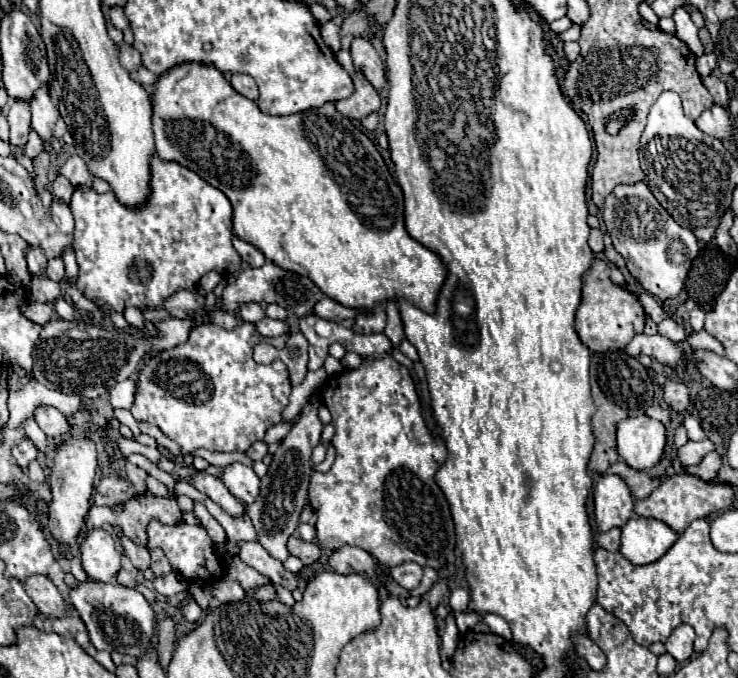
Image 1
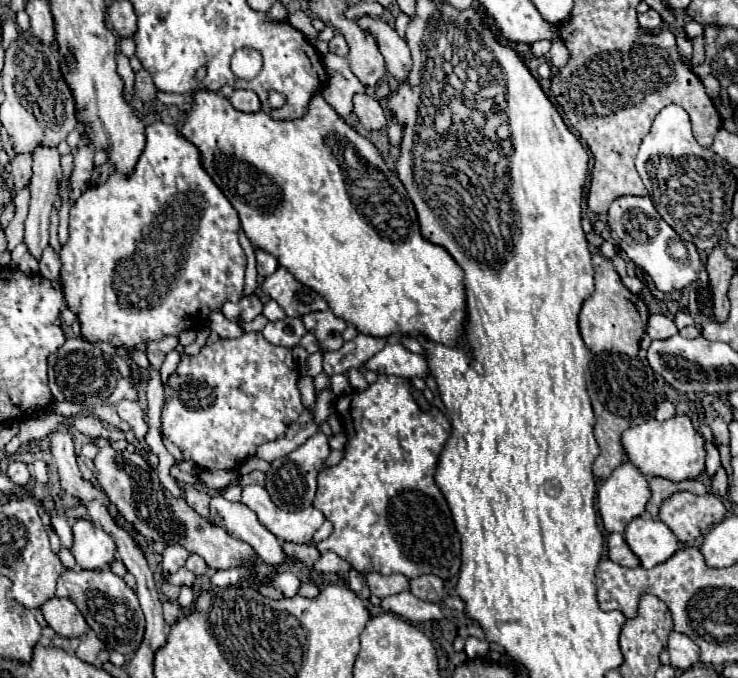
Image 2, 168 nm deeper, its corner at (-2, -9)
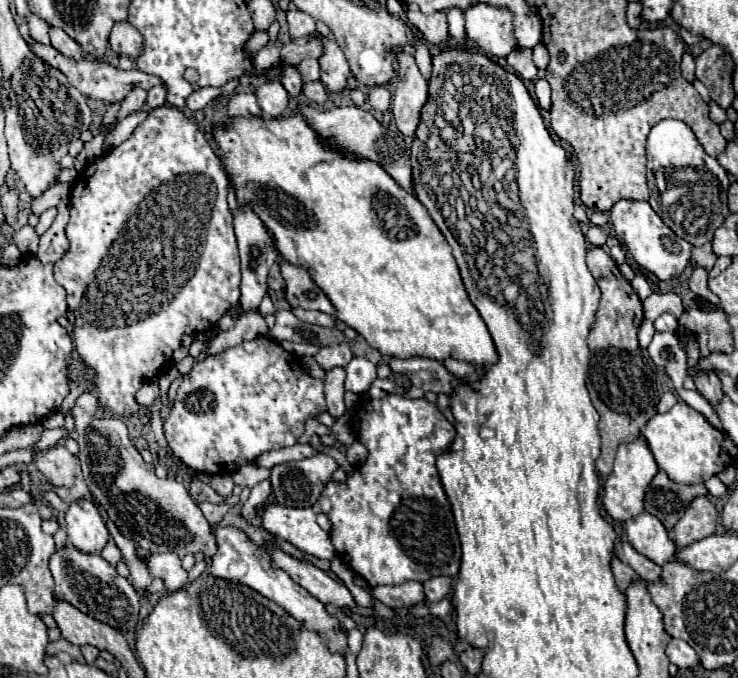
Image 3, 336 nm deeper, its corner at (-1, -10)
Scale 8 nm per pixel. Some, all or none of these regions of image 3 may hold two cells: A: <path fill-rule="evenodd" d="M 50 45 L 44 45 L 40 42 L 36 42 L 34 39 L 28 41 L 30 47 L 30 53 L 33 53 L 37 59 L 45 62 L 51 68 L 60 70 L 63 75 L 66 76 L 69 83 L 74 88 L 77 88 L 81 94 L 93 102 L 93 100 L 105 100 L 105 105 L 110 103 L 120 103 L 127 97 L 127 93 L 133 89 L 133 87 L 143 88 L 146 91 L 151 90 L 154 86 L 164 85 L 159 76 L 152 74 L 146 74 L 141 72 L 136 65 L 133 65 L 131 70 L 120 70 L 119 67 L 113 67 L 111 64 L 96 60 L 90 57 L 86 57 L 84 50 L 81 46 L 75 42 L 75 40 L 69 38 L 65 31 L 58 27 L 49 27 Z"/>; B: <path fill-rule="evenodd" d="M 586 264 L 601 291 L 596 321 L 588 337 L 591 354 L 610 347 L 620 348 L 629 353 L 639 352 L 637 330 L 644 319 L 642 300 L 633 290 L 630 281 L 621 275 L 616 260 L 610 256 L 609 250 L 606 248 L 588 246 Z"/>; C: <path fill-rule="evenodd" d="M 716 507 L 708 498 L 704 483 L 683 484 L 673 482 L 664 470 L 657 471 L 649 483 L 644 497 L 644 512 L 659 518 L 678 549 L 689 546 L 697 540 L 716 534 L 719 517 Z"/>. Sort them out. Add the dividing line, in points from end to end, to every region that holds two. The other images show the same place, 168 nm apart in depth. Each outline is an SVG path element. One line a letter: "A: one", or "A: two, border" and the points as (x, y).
A: two, border (49, 45), (75, 61), (86, 57)
B: one
C: two, border (707, 496), (698, 496), (683, 512), (683, 515), (672, 527), (670, 533)

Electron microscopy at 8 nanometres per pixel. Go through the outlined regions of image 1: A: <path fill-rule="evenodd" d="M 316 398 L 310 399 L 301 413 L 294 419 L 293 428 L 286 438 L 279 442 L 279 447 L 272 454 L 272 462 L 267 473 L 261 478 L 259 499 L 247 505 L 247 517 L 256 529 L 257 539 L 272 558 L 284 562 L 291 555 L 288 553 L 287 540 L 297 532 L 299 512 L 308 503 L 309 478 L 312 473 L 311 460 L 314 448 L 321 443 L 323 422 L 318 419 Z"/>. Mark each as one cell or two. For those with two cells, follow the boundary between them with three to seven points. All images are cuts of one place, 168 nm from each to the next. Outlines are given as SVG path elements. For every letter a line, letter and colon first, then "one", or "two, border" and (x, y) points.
A: one

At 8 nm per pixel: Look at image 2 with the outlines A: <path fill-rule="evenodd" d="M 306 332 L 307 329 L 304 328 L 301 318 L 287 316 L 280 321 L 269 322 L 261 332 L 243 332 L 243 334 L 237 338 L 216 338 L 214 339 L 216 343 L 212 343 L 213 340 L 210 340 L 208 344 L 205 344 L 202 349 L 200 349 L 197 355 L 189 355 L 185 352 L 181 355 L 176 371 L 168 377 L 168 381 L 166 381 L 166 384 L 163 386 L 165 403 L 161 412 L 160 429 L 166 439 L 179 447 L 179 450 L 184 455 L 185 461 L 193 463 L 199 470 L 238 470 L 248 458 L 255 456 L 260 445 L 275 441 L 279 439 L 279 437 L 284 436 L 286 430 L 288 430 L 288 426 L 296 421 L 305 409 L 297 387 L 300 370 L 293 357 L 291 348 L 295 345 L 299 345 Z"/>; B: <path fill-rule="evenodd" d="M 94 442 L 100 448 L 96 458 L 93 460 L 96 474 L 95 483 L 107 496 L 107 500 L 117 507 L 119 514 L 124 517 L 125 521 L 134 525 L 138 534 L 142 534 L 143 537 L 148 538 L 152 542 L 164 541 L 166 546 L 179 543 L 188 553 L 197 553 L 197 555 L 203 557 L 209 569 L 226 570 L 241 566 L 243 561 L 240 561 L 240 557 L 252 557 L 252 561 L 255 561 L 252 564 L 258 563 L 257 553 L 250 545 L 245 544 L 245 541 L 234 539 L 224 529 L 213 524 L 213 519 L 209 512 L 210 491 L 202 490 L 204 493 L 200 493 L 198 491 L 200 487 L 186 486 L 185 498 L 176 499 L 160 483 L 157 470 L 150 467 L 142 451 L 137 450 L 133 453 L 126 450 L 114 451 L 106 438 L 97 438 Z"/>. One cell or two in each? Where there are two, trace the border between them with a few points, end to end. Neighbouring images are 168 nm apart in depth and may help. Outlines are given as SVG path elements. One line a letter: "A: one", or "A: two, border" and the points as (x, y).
A: two, border (261, 331), (270, 343), (290, 348)
B: two, border (185, 498), (192, 508), (212, 522)

